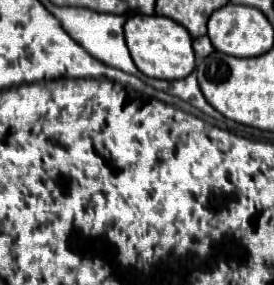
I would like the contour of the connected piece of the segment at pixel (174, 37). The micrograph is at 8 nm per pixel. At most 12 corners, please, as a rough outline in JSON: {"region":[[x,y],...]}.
{"region":[[129,16],[125,40],[149,78],[195,70],[189,32],[165,16]]}

